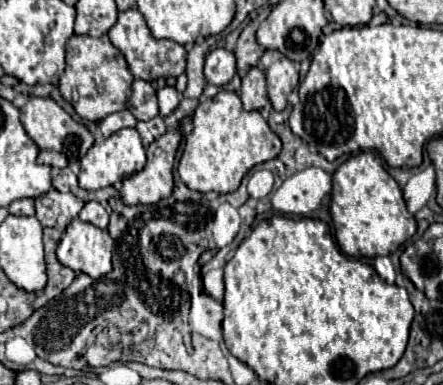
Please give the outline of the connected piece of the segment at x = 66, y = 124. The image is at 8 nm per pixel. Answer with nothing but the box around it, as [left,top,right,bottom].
[21,96,93,168]

